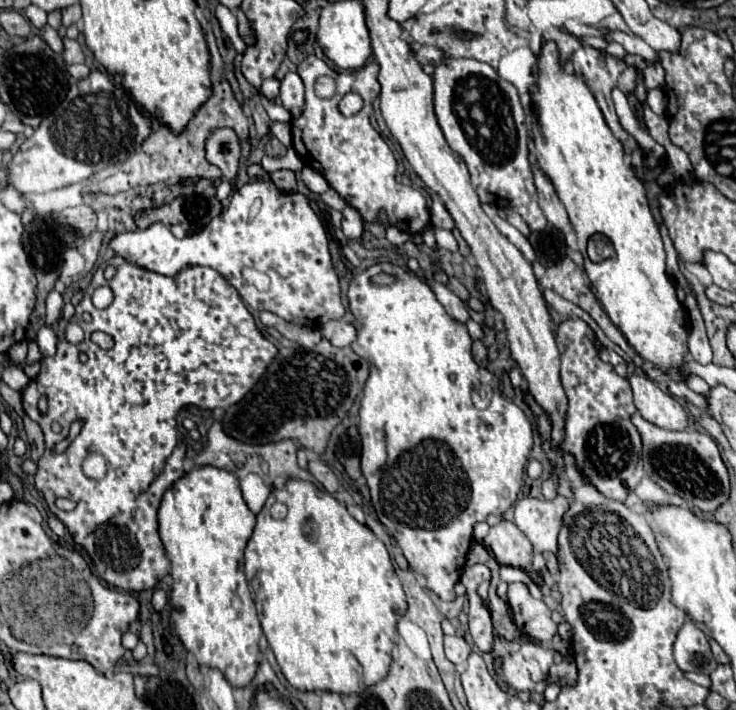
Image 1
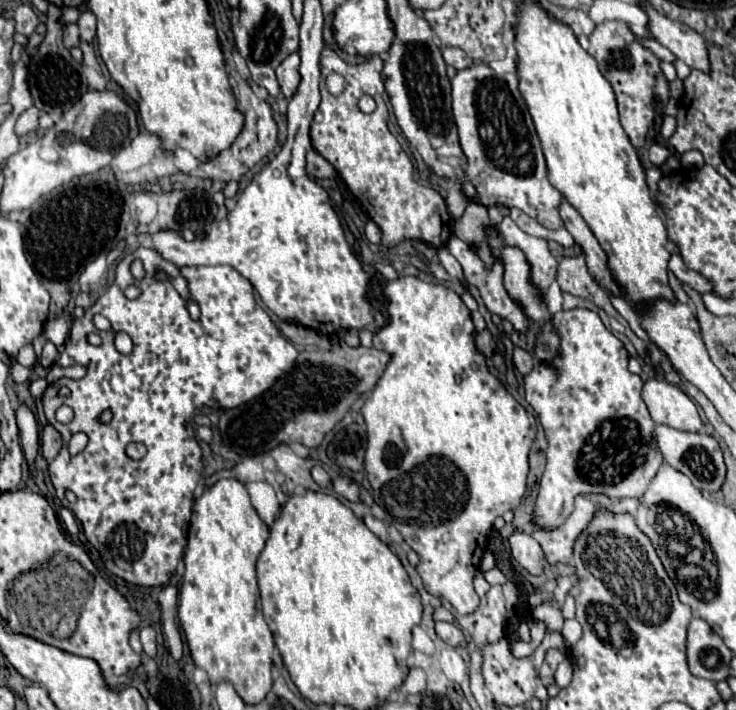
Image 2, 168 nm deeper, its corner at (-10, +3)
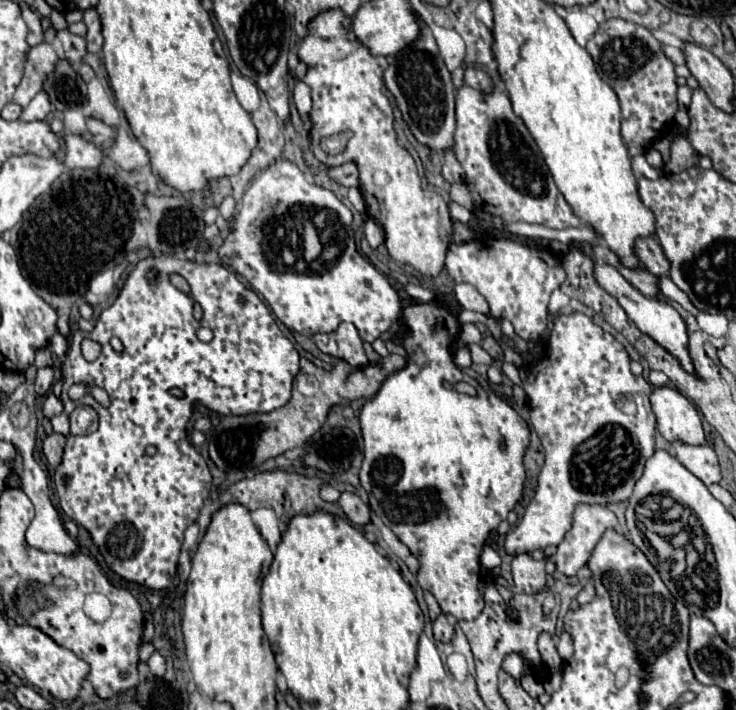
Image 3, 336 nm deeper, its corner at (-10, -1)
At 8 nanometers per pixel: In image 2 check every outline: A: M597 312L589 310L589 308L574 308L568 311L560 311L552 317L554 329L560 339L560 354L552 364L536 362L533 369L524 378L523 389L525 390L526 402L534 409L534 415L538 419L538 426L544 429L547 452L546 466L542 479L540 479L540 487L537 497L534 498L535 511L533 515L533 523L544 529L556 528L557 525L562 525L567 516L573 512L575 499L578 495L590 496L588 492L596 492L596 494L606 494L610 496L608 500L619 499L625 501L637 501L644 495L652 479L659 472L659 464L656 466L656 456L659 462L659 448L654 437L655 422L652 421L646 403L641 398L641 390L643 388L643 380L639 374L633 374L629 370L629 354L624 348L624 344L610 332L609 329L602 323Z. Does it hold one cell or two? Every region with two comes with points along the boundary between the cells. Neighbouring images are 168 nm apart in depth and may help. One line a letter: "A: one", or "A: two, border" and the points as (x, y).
A: one

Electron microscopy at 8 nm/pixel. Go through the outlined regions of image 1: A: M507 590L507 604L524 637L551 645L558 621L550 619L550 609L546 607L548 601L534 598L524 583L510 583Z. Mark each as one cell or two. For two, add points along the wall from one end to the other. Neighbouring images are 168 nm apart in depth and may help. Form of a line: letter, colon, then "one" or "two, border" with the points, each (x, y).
A: one

